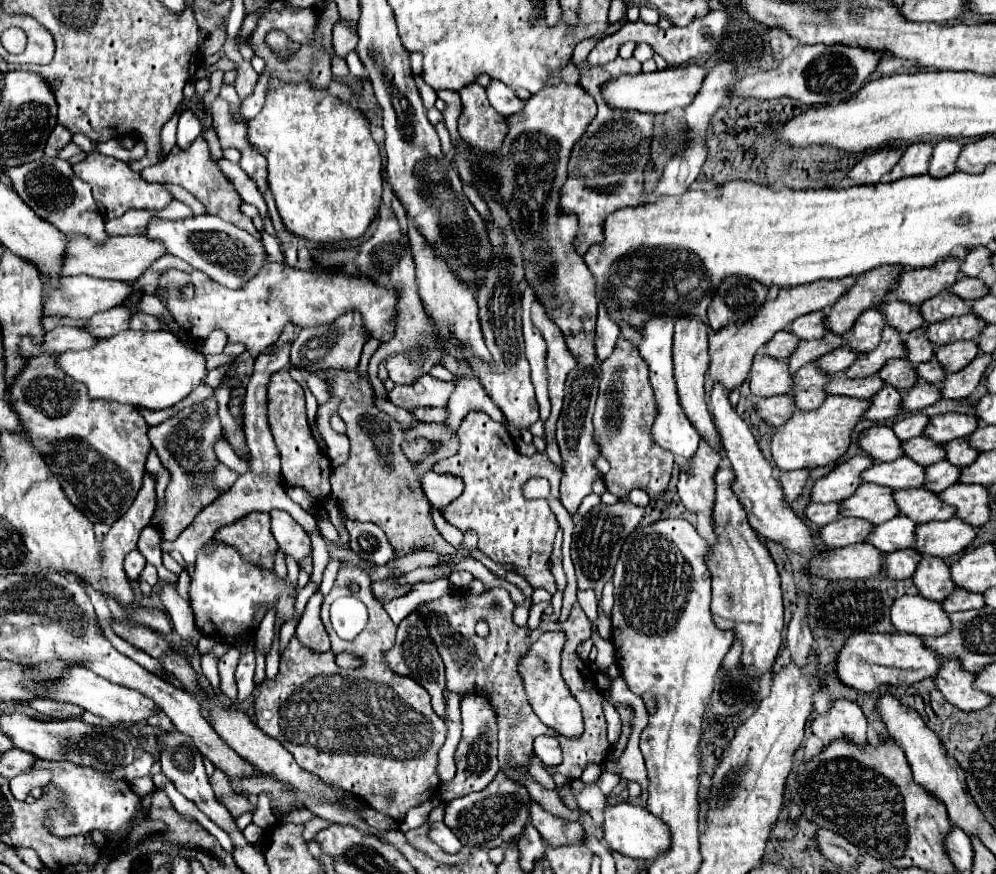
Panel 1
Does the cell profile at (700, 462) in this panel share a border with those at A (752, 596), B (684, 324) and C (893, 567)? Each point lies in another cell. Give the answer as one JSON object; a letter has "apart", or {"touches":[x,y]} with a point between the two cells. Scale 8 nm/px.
{"A":{"touches":[714,488]},"B":{"touches":[711,444]},"C":"apart"}

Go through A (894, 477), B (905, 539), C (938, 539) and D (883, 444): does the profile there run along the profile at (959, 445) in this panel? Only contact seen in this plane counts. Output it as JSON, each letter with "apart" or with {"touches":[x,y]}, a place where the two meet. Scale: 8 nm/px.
{"A":"apart","B":"apart","C":"apart","D":"apart"}

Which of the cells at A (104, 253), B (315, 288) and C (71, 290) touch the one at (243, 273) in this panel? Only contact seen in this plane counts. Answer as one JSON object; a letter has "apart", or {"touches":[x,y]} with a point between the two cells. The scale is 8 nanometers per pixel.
{"A":{"touches":[158,239]},"B":{"touches":[226,286]},"C":"apart"}

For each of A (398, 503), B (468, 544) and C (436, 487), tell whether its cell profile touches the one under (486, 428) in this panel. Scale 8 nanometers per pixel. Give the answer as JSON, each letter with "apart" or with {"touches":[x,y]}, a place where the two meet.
{"A":{"touches":[451,455]},"B":{"touches":[476,534]},"C":{"touches":[453,476]}}

